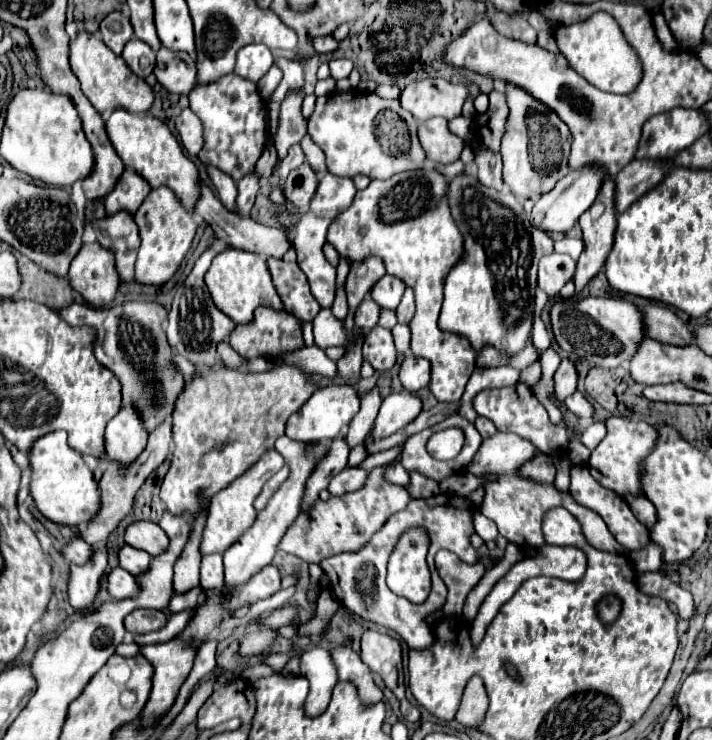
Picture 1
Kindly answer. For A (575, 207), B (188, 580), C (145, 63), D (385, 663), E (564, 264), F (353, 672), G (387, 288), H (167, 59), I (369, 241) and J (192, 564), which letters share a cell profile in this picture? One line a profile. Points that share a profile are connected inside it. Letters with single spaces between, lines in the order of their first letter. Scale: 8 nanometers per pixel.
A
B J
C
D
E
F
G
H
I

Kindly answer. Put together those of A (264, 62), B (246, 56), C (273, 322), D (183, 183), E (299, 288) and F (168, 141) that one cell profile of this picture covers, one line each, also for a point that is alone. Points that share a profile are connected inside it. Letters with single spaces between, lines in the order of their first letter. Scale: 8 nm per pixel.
A B
C
D F
E

